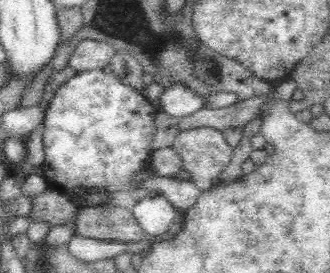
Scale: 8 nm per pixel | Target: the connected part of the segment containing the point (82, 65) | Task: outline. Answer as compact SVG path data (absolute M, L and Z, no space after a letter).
M85 39L75 47L67 65L77 72L103 69L111 63L115 51L116 48L109 43Z

